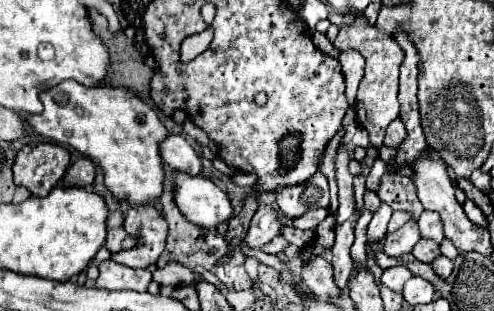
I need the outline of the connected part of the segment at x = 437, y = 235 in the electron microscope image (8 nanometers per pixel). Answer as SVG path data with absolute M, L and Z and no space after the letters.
M423 210L423 214L419 216L417 224L419 224L419 230L421 230L423 238L431 238L431 240L441 244L441 240L443 240L443 222L441 222L437 212Z

